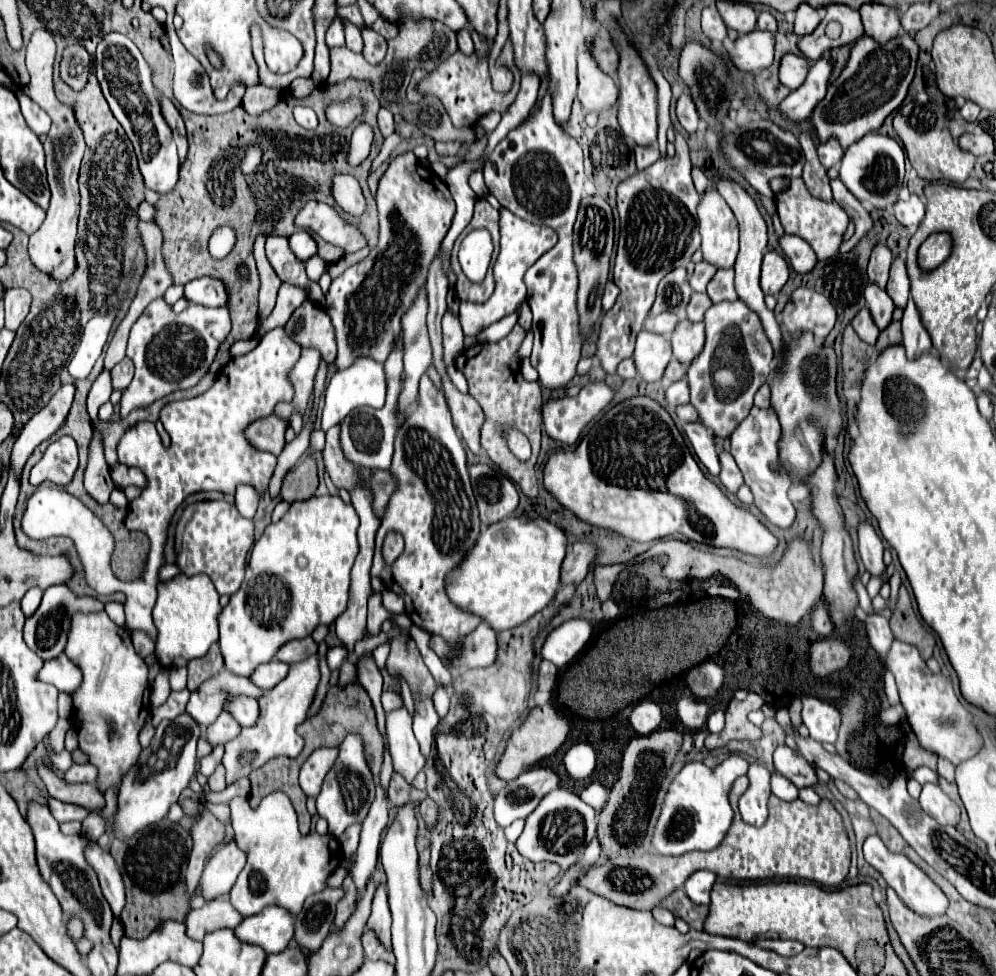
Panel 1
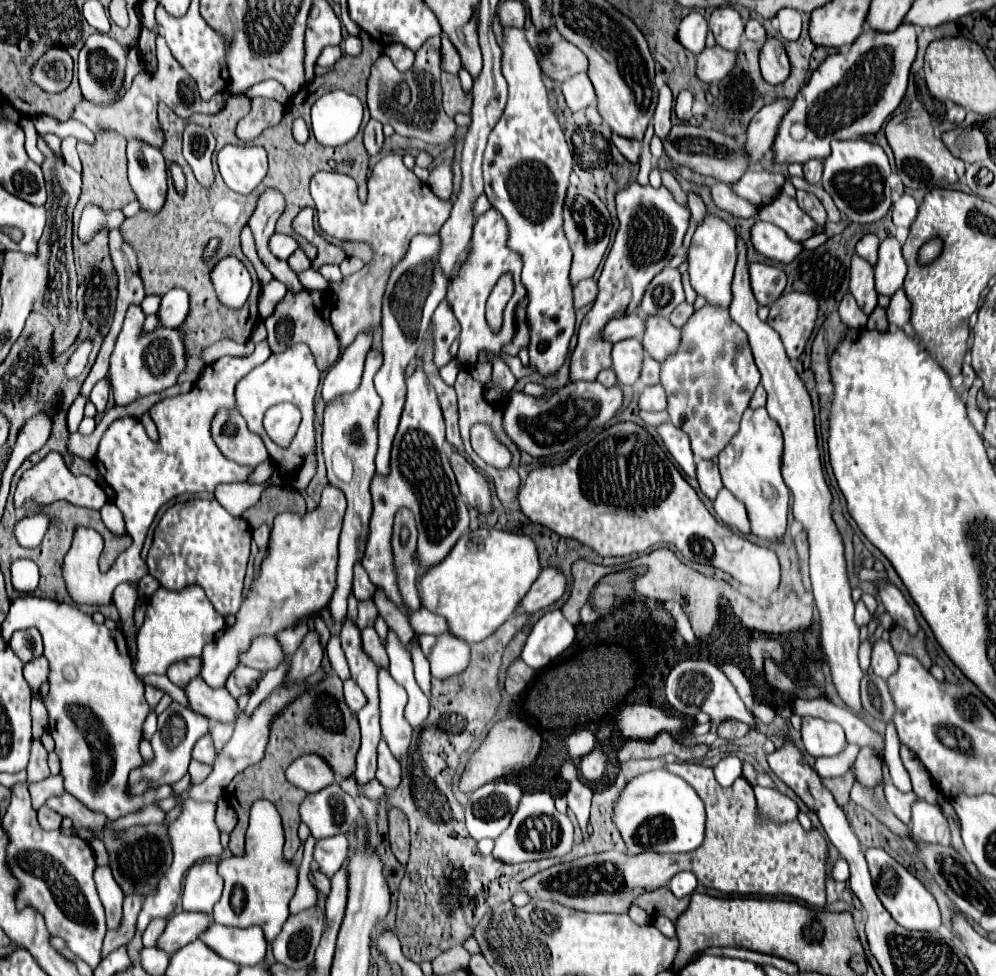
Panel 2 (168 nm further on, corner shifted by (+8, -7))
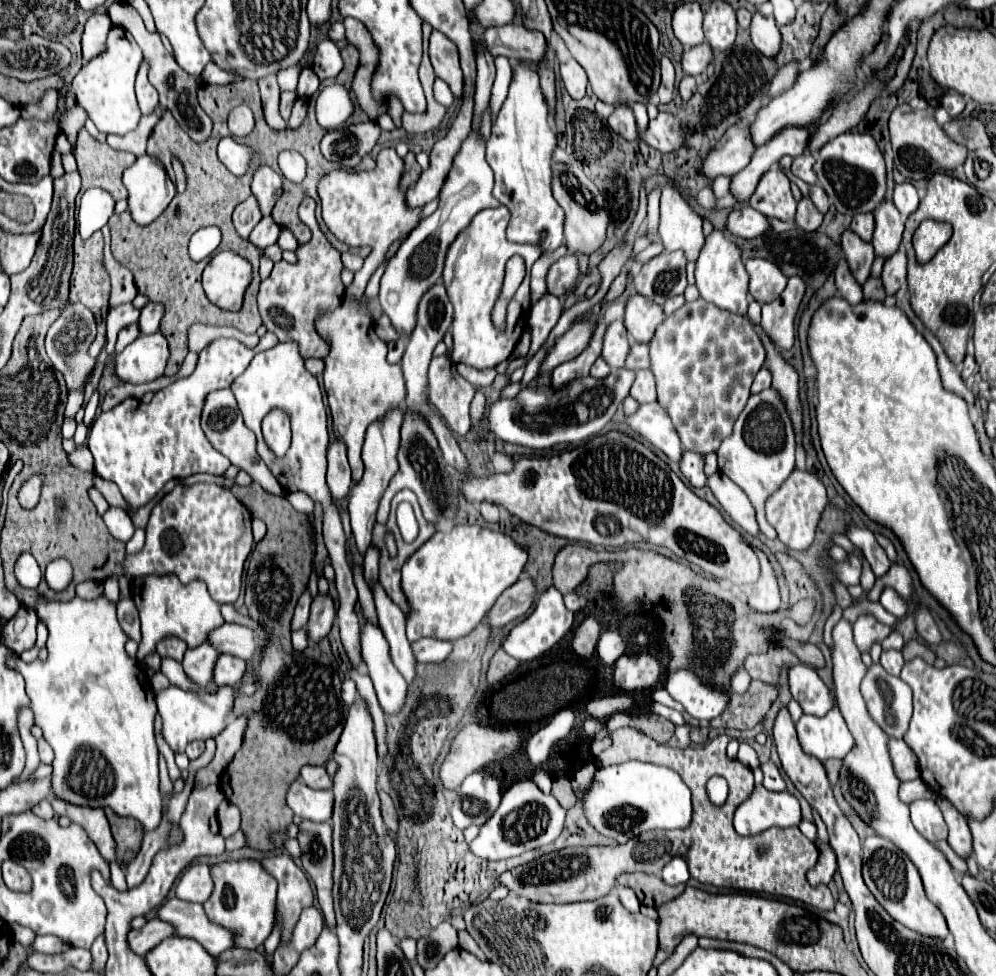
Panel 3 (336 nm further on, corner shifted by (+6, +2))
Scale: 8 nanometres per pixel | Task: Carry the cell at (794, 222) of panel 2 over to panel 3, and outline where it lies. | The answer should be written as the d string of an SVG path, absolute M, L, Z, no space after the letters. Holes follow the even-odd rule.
M770 168L758 182L750 206L762 212L764 216L774 216L784 222L794 220L796 200L790 192L790 180L780 168Z

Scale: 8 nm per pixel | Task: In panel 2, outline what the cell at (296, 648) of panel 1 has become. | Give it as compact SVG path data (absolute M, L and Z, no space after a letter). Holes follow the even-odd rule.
M260 637L260 641L252 643L252 649L248 649L248 653L244 653L244 657L240 657L240 663L254 667L258 671L268 671L268 669L276 669L286 659L288 659L288 655L284 653L284 649L276 637Z

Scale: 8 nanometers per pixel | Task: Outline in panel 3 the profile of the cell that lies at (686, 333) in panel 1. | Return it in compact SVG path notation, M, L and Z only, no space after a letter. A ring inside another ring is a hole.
M634 294L626 302L624 312L624 326L628 338L634 342L650 342L654 328L664 320L664 312L652 300L646 300L640 294Z

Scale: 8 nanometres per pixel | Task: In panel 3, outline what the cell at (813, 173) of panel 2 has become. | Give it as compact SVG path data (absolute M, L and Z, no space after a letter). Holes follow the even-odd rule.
M804 152L802 156L796 156L796 158L794 158L794 162L792 162L792 166L790 166L790 172L792 172L796 178L804 180L806 184L814 184L814 182L816 182L816 176L814 176L814 172L812 172L812 164L814 164L814 156L808 154L808 152Z

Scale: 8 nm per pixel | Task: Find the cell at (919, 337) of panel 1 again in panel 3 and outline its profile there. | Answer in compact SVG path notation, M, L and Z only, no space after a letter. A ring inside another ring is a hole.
M902 246L890 258L884 260L882 282L884 282L888 296L894 296L894 292L900 286L906 286L906 254Z

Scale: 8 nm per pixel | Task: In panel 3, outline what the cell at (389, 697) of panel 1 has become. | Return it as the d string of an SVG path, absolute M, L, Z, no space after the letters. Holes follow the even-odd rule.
M346 678L346 680L342 682L342 700L344 700L344 702L354 702L356 696L358 696L358 690L356 690L354 680Z

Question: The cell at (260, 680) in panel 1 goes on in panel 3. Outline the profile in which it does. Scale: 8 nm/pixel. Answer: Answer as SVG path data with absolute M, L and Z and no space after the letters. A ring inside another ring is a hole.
M218 654L218 660L214 664L214 682L218 686L234 686L242 680L246 672L246 662L238 660L230 654Z

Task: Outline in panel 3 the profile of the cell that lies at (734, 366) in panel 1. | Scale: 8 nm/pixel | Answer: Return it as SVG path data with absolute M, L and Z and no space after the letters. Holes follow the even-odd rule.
M698 298L694 302L686 302L672 316L664 318L648 346L650 370L656 378L658 402L674 422L682 446L698 454L716 452L720 442L730 436L732 424L750 396L750 384L766 360L766 350L752 324L746 316L734 316L732 312L714 308L714 304Z

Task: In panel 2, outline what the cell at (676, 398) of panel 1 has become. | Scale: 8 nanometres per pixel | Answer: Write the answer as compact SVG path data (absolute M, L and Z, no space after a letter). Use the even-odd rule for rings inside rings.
M654 385L654 387L646 387L640 395L638 401L642 411L662 411L666 409L668 401L666 401L666 391L662 385Z

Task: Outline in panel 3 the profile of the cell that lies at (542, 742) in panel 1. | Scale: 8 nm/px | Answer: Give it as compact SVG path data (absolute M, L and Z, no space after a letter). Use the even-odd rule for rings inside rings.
M478 722L462 726L460 732L454 736L454 740L450 744L450 752L446 754L446 758L440 766L440 780L442 780L444 788L456 790L458 784L470 772L476 772L494 760L502 760L504 756L510 756L512 752L516 752L520 748L520 744L522 744L522 738L520 738L518 730L498 730L492 726L482 726Z

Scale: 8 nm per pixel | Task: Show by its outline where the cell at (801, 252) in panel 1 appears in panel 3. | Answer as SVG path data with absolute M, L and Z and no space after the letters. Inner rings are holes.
M746 206L746 208L736 208L728 214L728 220L726 220L726 228L734 234L734 236L740 236L740 238L754 238L754 236L760 236L764 232L770 230L770 224L766 222L766 218Z

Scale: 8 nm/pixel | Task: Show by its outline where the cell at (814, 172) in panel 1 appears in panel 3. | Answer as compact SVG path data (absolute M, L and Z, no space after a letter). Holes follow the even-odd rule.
M802 198L798 202L798 210L796 210L796 224L804 232L814 232L822 224L822 214L814 208L814 204L810 204L810 200Z

